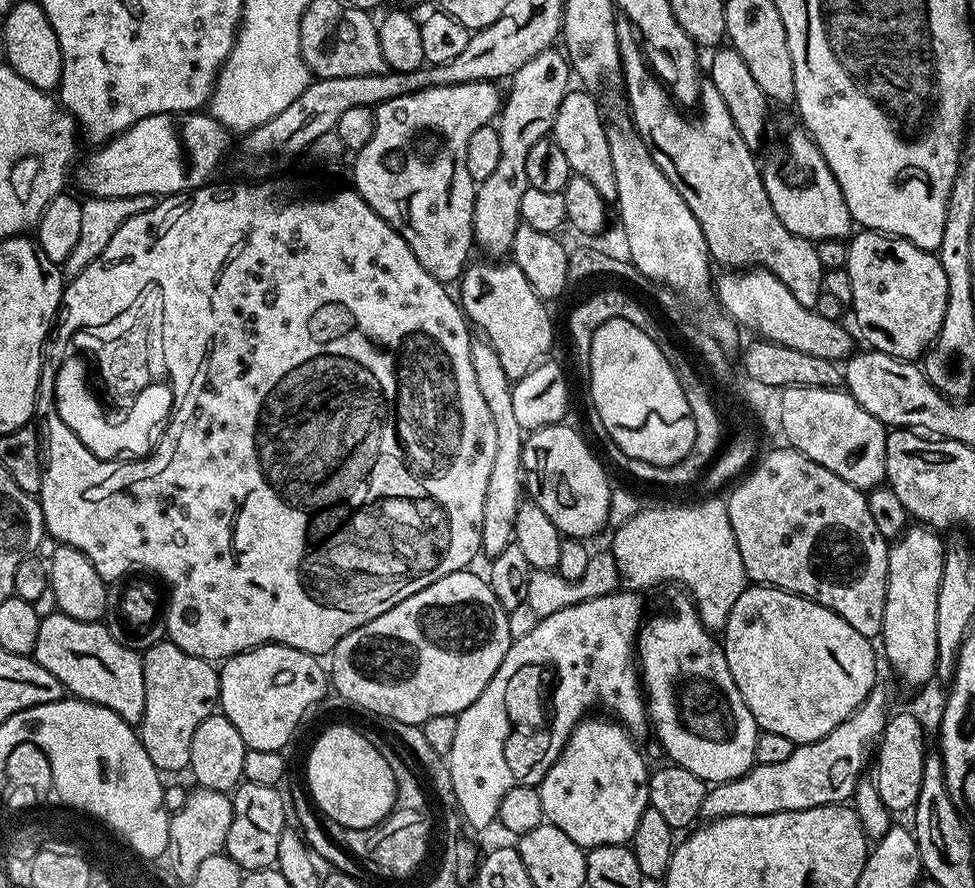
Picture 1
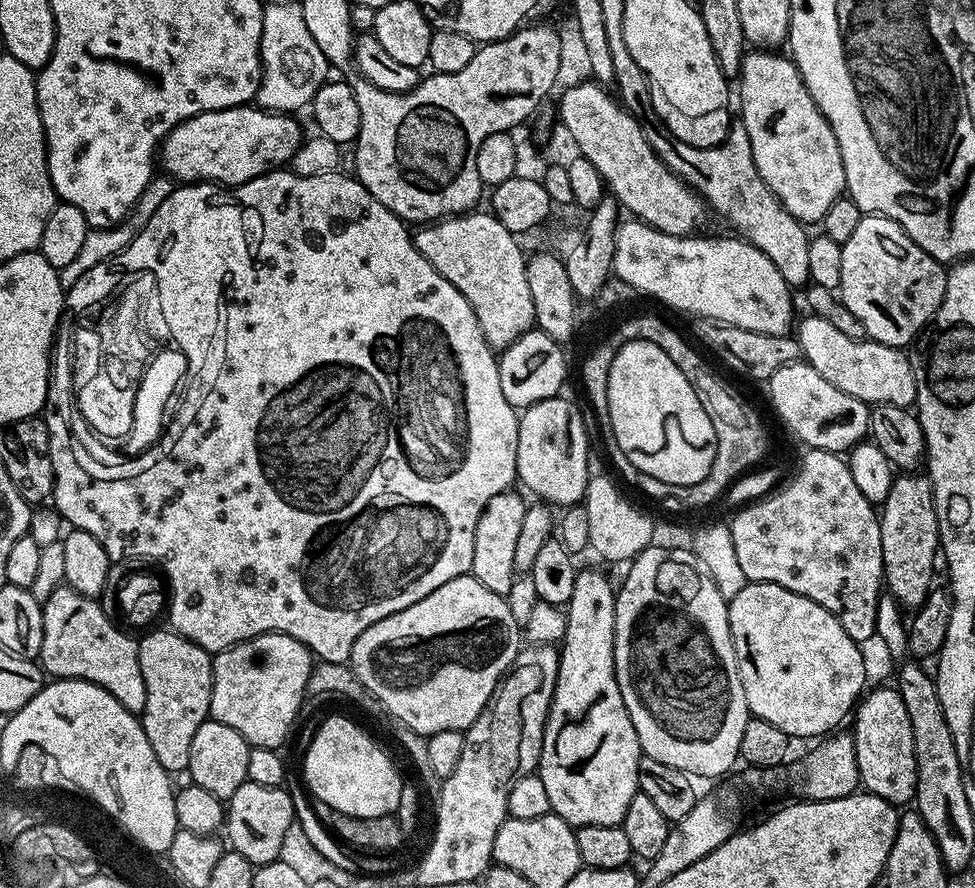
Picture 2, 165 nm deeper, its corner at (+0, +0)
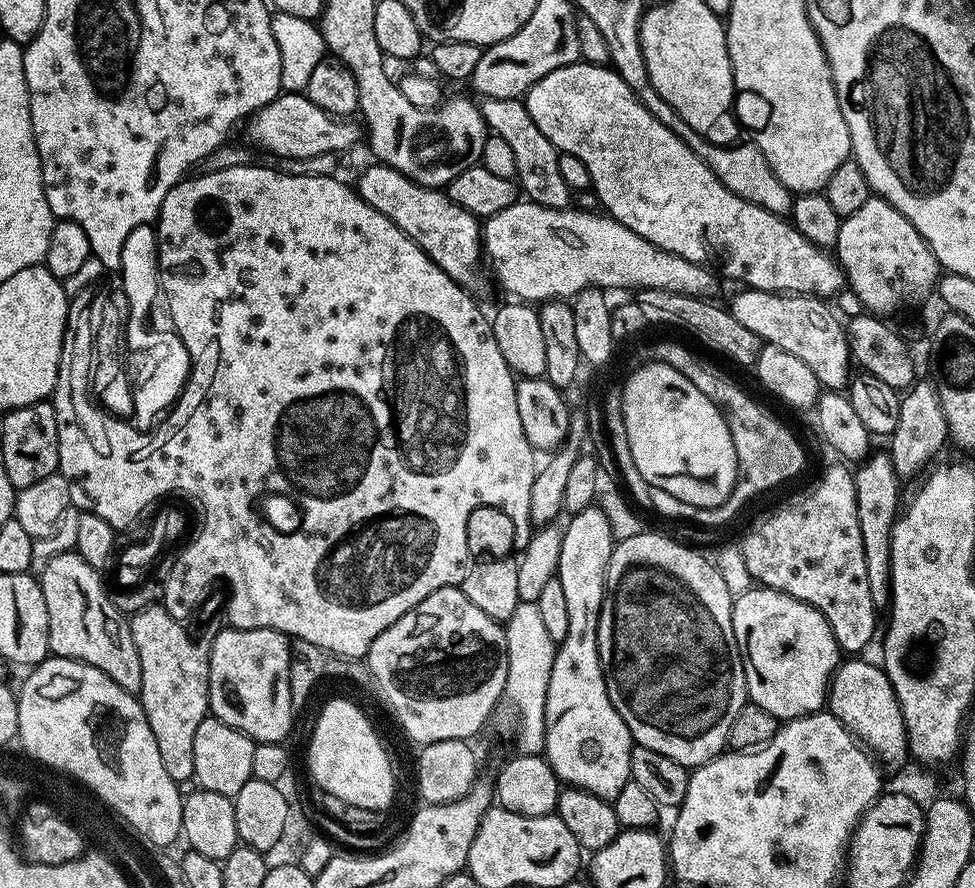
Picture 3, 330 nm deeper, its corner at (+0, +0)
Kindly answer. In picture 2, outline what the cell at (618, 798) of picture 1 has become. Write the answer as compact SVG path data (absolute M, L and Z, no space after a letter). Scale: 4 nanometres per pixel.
M596 568L577 571L574 594L570 594L566 611L566 634L558 648L558 678L548 720L544 724L538 775L542 778L542 786L546 786L552 812L561 816L567 824L576 828L623 825L630 798L634 798L638 791L638 762L642 753L634 722L630 722L630 714L622 702L614 670L614 584Z

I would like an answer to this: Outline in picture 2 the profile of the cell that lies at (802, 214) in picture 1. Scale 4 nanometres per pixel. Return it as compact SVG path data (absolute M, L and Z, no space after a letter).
M752 50L745 55L738 73L741 100L738 120L746 126L754 166L758 166L762 182L770 186L793 218L805 226L812 226L822 221L830 206L845 195L842 154L838 150L838 138L834 138L834 130L830 130L830 122L826 122L814 98L810 98L810 90L806 90L796 65L787 55L776 55L780 54L772 50Z

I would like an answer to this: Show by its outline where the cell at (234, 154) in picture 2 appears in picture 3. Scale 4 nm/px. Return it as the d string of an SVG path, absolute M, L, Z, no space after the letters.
M284 92L253 112L246 129L249 142L257 144L262 151L273 152L284 160L305 160L346 151L356 140L348 123L347 119L337 118L314 106L307 94Z

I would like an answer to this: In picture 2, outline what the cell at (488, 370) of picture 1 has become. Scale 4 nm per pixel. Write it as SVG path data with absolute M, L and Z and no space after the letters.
M509 490L502 494L494 494L494 498L486 502L478 518L478 526L474 534L474 562L470 575L478 582L482 582L486 590L494 590L494 594L502 597L507 597L518 572L514 564L514 549L528 507L529 505L516 493L516 490Z

